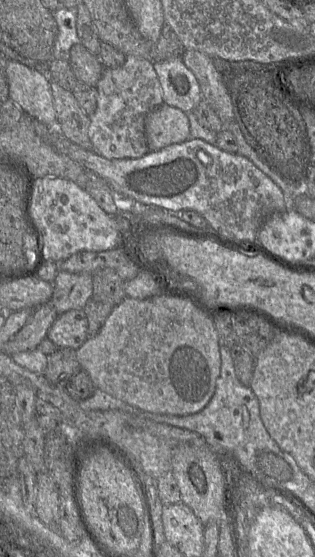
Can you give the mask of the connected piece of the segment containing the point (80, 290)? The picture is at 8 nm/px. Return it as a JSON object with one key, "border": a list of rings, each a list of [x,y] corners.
{"border":[[[59,271],[52,282],[53,294],[49,300],[60,315],[72,309],[83,309],[92,298],[92,274]]]}

